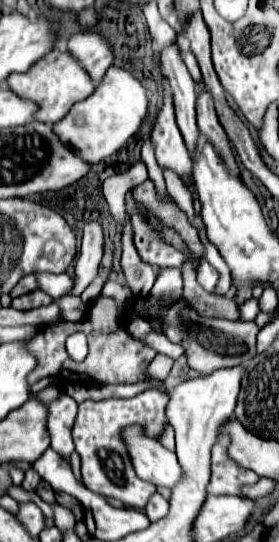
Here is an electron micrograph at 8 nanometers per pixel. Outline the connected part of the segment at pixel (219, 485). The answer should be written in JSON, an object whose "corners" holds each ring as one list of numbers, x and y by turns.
{"corners":[[227,434,219,436,211,454,211,482,207,486,209,494,239,494,241,486,255,484,259,476,235,460,227,458]]}

